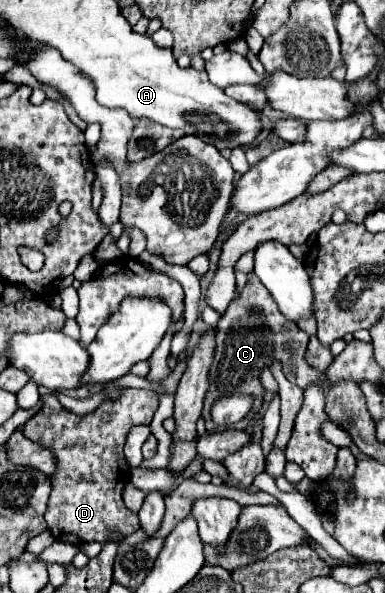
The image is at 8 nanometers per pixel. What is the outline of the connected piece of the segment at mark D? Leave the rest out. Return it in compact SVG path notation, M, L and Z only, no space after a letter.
M123 388L121 398L105 400L93 414L77 416L71 410L57 408L59 400L53 394L41 396L43 408L21 432L31 442L49 446L55 454L57 470L51 474L51 498L45 512L49 532L59 542L83 544L101 542L107 544L113 534L129 536L139 528L137 512L125 508L121 492L129 482L129 466L121 454L127 432L135 424L151 424L151 418L159 406L157 394L143 388Z

